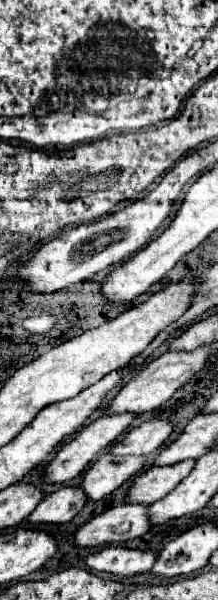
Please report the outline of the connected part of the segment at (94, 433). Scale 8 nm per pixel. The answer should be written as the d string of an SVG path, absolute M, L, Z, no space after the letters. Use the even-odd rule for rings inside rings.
M118 413L118 415L104 415L104 417L98 417L94 423L90 423L88 427L84 427L74 439L70 439L68 443L62 445L62 449L58 451L58 455L52 459L52 463L46 467L46 473L44 473L44 479L48 483L62 483L62 481L70 481L74 479L76 475L80 475L86 465L104 449L108 449L130 425L132 421L136 419L138 415L134 413Z

